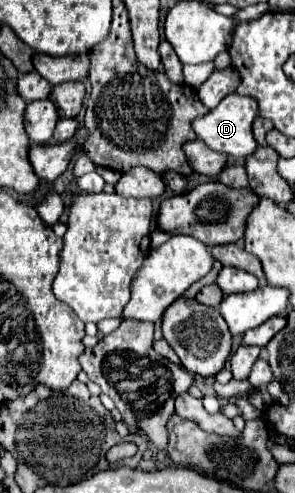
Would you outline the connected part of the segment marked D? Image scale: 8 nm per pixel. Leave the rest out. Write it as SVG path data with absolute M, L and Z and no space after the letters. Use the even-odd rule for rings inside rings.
M228 94L214 110L210 110L206 116L196 118L192 122L194 132L200 140L204 140L206 146L224 152L234 158L244 158L246 154L252 154L256 150L256 142L252 136L252 122L258 116L258 104L254 98L240 96L240 94Z

